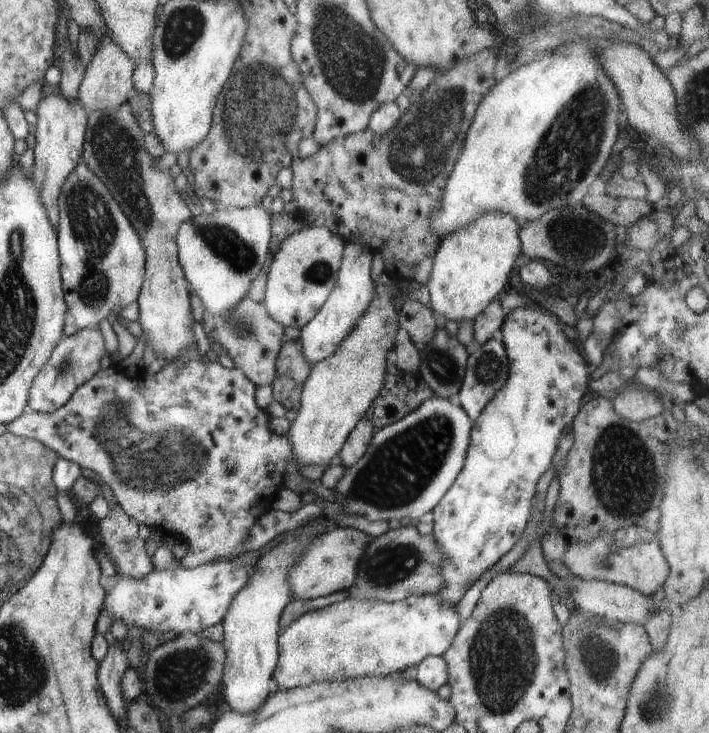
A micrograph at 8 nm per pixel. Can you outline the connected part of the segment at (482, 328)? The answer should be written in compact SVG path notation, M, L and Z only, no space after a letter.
M500 292L500 294L486 306L485 312L482 312L482 315L473 321L473 344L466 346L469 351L484 344L486 340L490 340L492 335L496 335L500 331L500 328L502 328L502 324L504 324L504 320L506 320L507 316L507 313L505 313L500 305L504 297L505 294Z

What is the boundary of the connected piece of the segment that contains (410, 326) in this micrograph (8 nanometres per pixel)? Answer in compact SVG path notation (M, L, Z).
M408 300L402 304L398 312L400 328L408 332L409 340L412 340L419 352L422 352L436 332L433 311L417 300Z

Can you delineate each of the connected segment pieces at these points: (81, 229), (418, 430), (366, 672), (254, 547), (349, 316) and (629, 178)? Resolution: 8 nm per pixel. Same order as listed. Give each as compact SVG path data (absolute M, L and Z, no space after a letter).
M85 162L78 163L76 168L74 168L74 170L72 170L72 172L66 177L58 196L58 208L59 220L57 236L60 255L60 274L62 290L64 291L64 300L66 301L68 313L78 329L97 328L102 320L115 318L114 310L116 310L118 306L130 306L134 300L137 300L145 276L146 252L144 252L144 246L142 246L142 242L140 238L138 238L136 230L132 228L128 218L124 216L123 210L120 208L118 202L114 200L114 196L110 194L110 190L108 190L104 182L102 182L102 180L100 180L98 176L88 168Z
M433 394L404 418L375 431L366 454L332 488L337 494L332 505L370 522L420 520L434 510L460 474L472 431L473 421L455 399Z
M410 595L401 601L382 602L348 598L322 609L308 611L292 621L278 635L279 659L272 678L280 690L318 681L344 682L360 676L388 676L392 673L412 671L427 656L441 657L461 627L456 607L444 602L439 595Z
M312 502L304 503L296 512L283 512L271 508L250 528L248 538L246 538L244 546L242 546L242 553L254 554L278 535L295 530L322 515L324 515L323 509Z
M345 242L343 258L338 272L338 280L328 296L328 300L322 305L318 314L301 328L300 340L302 354L312 365L330 356L338 344L356 328L356 324L370 302L376 296L376 288L370 271L373 253L368 246L362 246L360 242Z
M624 164L620 176L606 176L606 193L618 198L644 200L648 189L641 177L641 174L635 169L633 164Z

